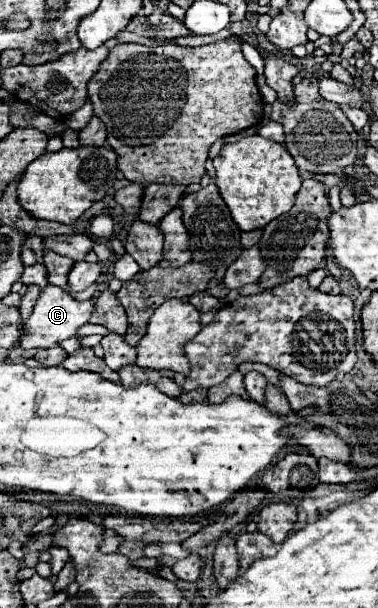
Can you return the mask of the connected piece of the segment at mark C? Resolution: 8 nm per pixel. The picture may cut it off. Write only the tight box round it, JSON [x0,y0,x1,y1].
[21,286,95,348]

